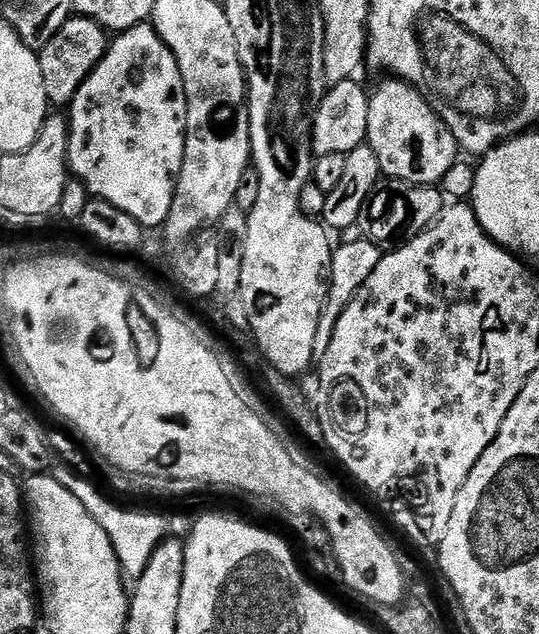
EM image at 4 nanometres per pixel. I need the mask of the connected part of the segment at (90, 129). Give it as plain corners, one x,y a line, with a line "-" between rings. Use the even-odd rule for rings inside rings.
141,25
117,34
109,42
107,51
72,95
72,116
68,119
68,159
72,162
73,173
88,186
88,191
92,194
89,196
123,212
132,221
152,219
159,211
159,215
161,214
172,178
171,145
177,137
178,103
177,100
172,100
172,87
168,84
167,77
160,72
155,57
148,52
152,47
148,35
150,37
149,28

